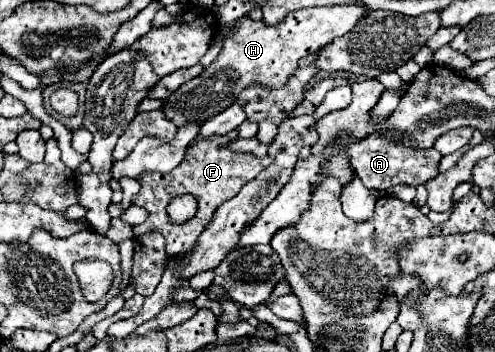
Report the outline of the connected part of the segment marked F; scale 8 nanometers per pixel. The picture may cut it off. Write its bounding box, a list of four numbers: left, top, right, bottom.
[133,130,273,256]

